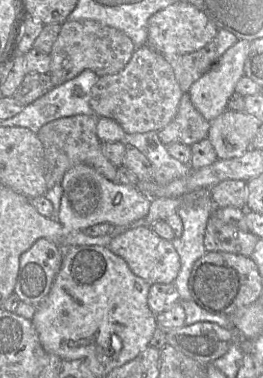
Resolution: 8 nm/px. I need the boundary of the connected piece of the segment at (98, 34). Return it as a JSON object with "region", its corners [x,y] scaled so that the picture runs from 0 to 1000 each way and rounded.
{"region":[[[357,53],[247,56],[202,116],[186,201],[202,230],[224,228],[335,183],[373,204],[460,188],[494,161],[513,122],[471,85]]]}

